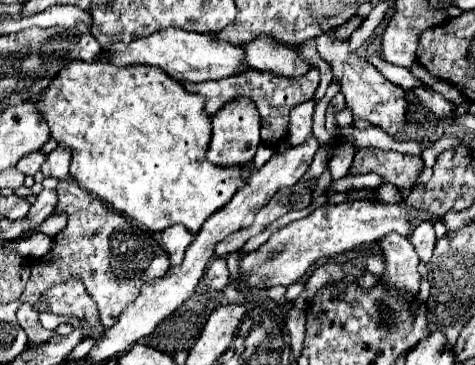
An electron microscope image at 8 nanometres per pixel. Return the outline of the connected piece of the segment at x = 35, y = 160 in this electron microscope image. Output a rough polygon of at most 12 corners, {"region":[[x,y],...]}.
{"region":[[44,152],[20,158],[16,168],[26,176],[34,176],[40,170],[46,154]]}

